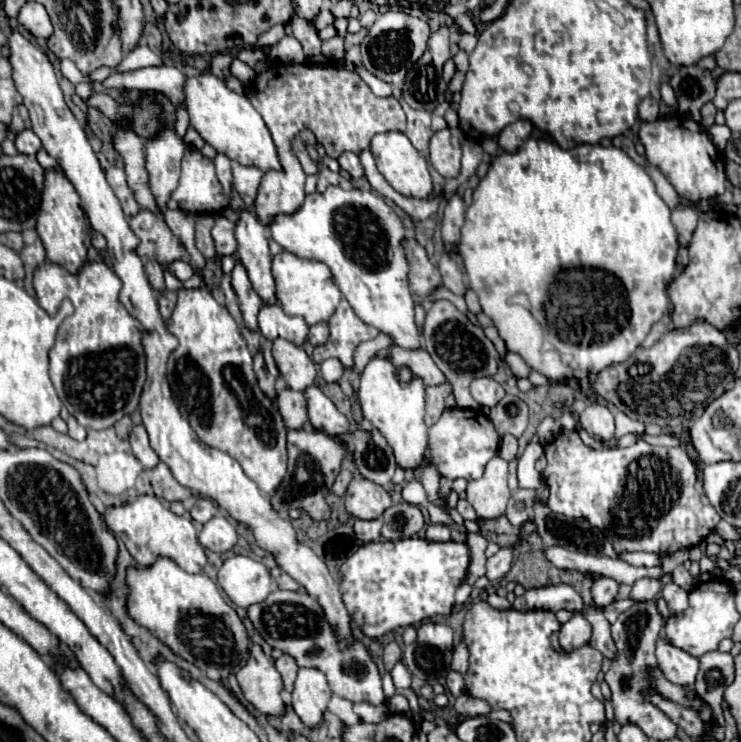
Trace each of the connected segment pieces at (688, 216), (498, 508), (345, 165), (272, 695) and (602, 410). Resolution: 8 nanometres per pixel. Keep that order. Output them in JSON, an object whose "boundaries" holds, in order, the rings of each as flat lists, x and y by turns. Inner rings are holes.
{"boundaries":[[[674,208,672,210,672,222,678,230,678,242,680,246,688,246,690,244,690,238,696,230,696,224,698,224,698,214,692,210,692,208]],[[500,456,486,464,484,476,480,480,470,480,466,488,466,498,482,520,496,520,504,516,506,504,510,500,508,488,508,462]],[[346,152,344,156,340,156,340,158,338,158,338,162,340,162,342,170,350,172,350,176,352,176,352,178,362,178,362,176,364,176,364,168,362,168,360,158,358,158,356,154]],[[254,642,250,644,248,652,250,656,246,660,246,666,240,668,240,672,236,672,244,698,262,714,282,714,284,712,284,702,280,698,282,680,278,670,274,668,274,662,266,658,262,648]],[[590,404,580,414,582,428,596,440,610,440,614,436,614,416,604,404]]]}

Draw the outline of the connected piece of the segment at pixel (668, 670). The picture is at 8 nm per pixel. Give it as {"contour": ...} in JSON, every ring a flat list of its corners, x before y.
{"contour":[[660,638,656,644,656,658,658,658,660,670,672,684,692,686,696,682,700,664,688,652,684,652,684,650,672,646,670,642,666,642,664,638]]}

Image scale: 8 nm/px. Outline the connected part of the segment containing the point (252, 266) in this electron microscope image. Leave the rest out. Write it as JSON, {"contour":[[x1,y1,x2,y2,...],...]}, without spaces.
{"contour":[[242,212,236,224,236,240,238,240,238,258,246,266,250,282,256,294,262,298,262,304,266,306,278,304,276,284,270,268,272,254,268,250,266,226,262,226,254,214]]}

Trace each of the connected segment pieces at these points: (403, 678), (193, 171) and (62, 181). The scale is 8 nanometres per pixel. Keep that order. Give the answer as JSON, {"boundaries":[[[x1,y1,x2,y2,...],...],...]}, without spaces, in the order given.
{"boundaries":[[[398,662,390,674,392,674,392,678,394,678,396,688,408,688,408,686,410,686,412,674,410,674,410,670,408,670,402,662]],[[188,148,182,158,182,174,176,190,172,192,168,204,170,210,182,210,190,214,216,212,228,206,228,200,222,196,222,186,214,172,214,162]],[[46,170,44,174,44,190,36,232,46,248,48,260,64,266,68,272,80,270,80,264,84,264,88,252,88,216,82,210,82,200,76,188,62,170]]]}

